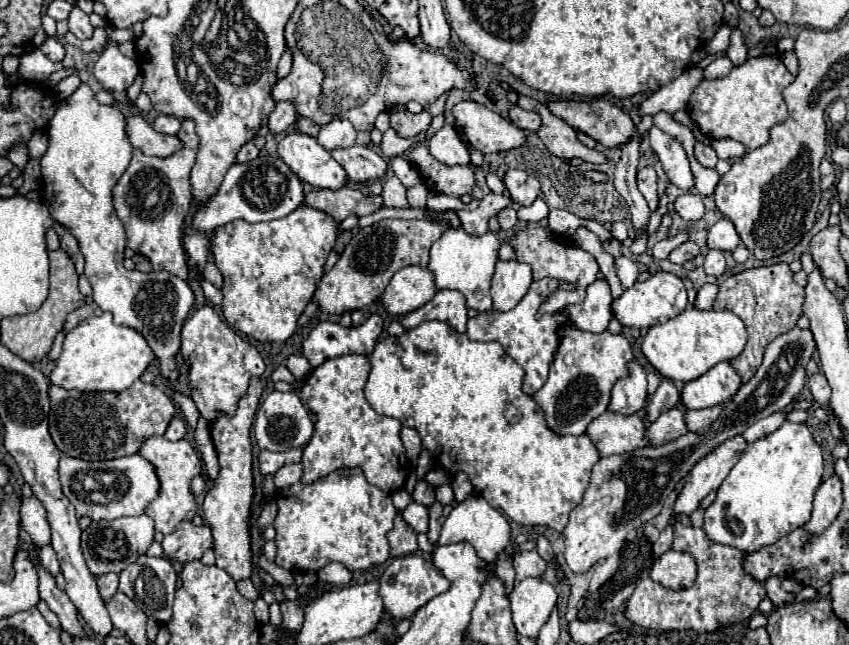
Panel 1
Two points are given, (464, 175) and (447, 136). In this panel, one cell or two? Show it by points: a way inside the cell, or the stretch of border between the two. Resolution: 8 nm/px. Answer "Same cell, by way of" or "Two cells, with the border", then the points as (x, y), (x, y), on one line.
Two cells, with the border (426, 145), (428, 146), (431, 156), (433, 156), (435, 160), (438, 160), (443, 164), (447, 164), (447, 166), (458, 166), (470, 163)

